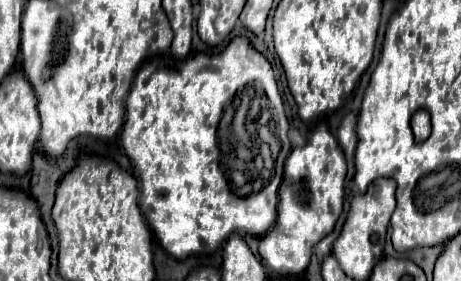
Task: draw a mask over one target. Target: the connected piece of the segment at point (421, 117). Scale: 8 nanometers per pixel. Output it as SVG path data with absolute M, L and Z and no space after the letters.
M420 110L414 114L412 118L412 132L414 132L414 140L416 142L424 142L430 136L430 118L428 112Z

